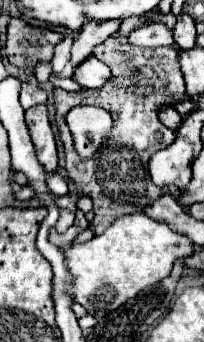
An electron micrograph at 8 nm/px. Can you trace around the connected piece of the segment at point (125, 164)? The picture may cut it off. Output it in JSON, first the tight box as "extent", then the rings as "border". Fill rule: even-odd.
{"extent":[55,35,185,235],"border":[[[111,35],[105,43],[93,49],[93,55],[103,63],[107,63],[115,75],[101,89],[87,89],[87,91],[75,91],[75,93],[55,89],[55,121],[61,131],[61,139],[65,143],[67,177],[79,193],[85,193],[93,199],[95,221],[89,223],[89,229],[95,235],[101,235],[103,229],[107,229],[115,219],[123,215],[145,211],[145,207],[155,203],[165,193],[173,195],[177,201],[181,197],[179,189],[175,187],[153,185],[147,173],[149,157],[155,151],[163,149],[165,145],[171,145],[171,141],[175,139],[175,133],[165,125],[161,125],[161,121],[157,119],[157,111],[163,105],[173,105],[185,99],[185,83],[183,83],[181,69],[177,65],[177,51],[172,47],[154,49],[131,47],[127,45],[125,39],[127,37],[123,35]],[[77,105],[103,107],[111,113],[115,121],[103,151],[95,159],[83,159],[83,161],[79,159],[79,163],[75,161],[73,139],[65,123],[67,113]]]}

